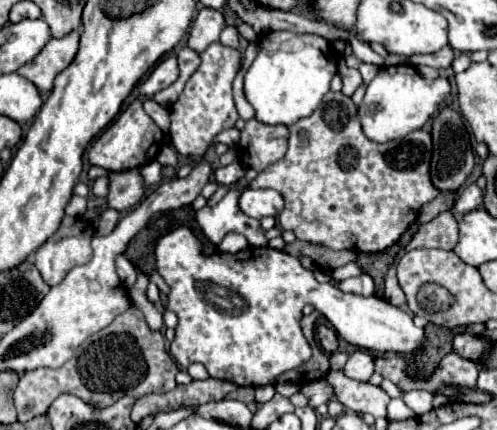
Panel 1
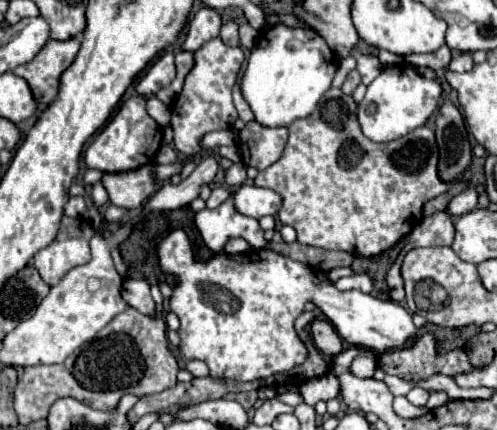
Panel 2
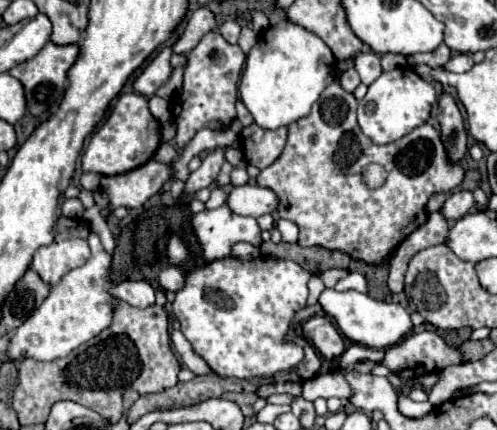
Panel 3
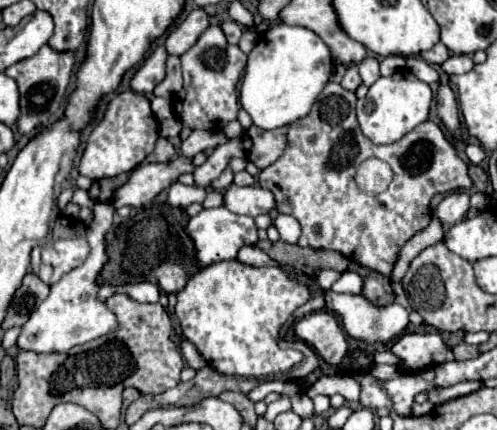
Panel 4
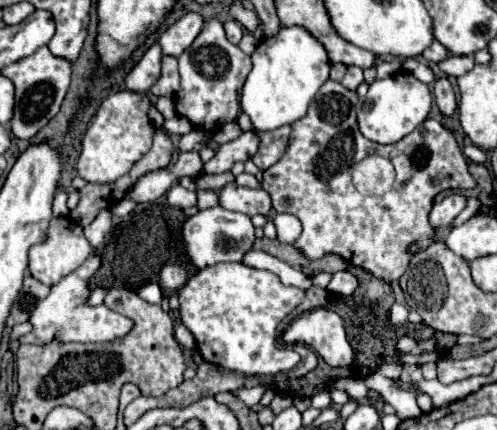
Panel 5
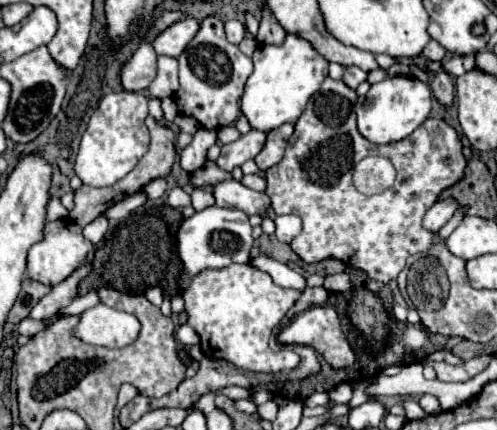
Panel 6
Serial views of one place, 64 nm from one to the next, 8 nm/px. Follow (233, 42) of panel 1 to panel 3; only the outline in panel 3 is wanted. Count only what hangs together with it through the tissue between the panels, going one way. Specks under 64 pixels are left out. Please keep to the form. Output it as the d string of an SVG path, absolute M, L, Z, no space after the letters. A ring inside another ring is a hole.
M228 20L228 22L224 22L218 30L220 30L220 34L224 36L226 42L230 42L230 44L236 44L236 42L238 42L238 36L240 36L240 24L238 24L238 22Z

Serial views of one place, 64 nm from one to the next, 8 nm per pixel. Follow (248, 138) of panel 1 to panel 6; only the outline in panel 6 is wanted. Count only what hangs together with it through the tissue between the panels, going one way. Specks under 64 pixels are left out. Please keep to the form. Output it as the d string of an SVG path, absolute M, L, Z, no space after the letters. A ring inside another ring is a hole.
M286 123L280 128L268 132L268 140L266 140L262 152L254 158L254 162L258 164L260 170L268 170L282 160L292 132L294 132L294 124L291 123Z

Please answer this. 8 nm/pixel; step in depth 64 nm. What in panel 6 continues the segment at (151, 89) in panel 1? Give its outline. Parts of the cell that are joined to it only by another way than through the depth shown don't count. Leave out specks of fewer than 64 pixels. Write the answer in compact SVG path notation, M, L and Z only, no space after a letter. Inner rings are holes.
M140 44L122 66L120 82L124 90L140 92L148 88L154 76L156 76L156 52L152 44Z

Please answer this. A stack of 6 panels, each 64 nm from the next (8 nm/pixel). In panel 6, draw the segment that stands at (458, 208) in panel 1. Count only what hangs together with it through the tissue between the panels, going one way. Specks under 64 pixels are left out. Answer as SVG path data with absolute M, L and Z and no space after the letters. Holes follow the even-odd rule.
M448 198L448 200L440 200L440 202L436 202L428 212L426 212L426 216L424 216L424 220L422 220L422 226L426 228L426 230L430 230L430 232L438 232L452 216L454 216L454 212L460 208L460 204L456 202L456 200L452 200L452 198Z

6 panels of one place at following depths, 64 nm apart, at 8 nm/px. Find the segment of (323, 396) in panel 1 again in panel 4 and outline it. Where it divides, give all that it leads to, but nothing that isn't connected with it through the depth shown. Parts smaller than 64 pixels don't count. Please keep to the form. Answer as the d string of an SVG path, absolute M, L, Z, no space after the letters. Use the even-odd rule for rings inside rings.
M336 374L336 376L322 376L318 378L310 388L308 388L308 396L314 398L318 394L326 394L326 396L332 396L332 394L342 394L346 400L354 402L358 400L358 390L360 390L360 384L352 378L352 376L342 376L342 374Z

